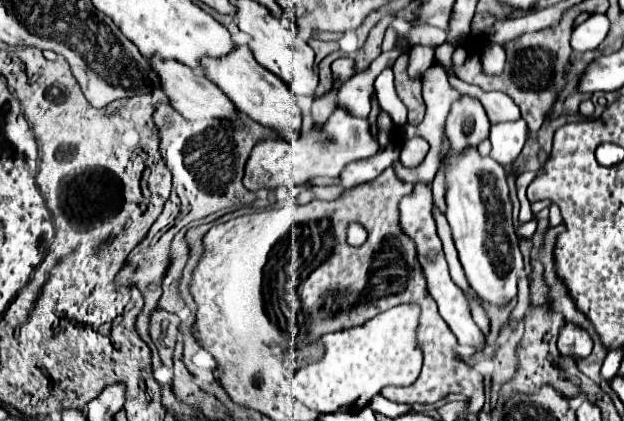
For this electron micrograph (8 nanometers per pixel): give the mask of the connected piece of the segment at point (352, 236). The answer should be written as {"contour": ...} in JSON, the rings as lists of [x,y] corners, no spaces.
{"contour":[[[351,223],[347,233],[347,243],[351,243],[353,247],[359,247],[365,241],[367,241],[367,229],[361,223]]]}

